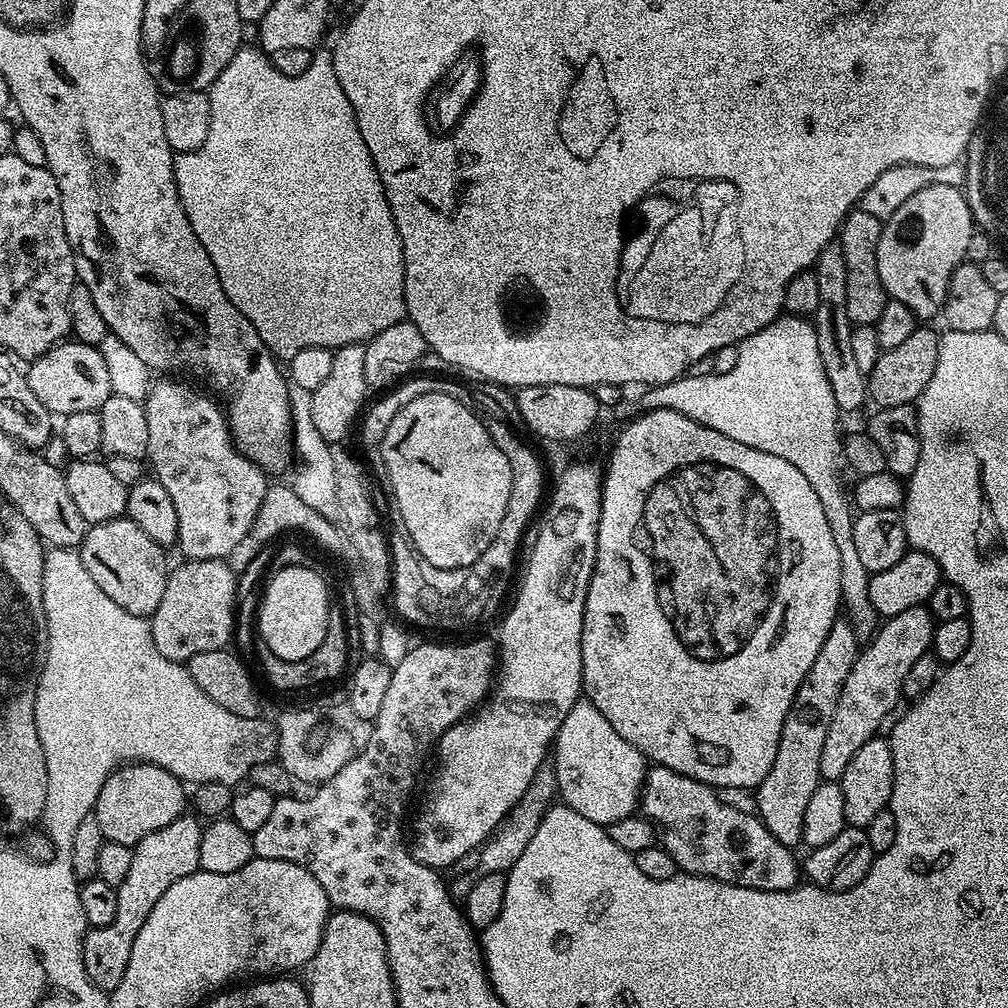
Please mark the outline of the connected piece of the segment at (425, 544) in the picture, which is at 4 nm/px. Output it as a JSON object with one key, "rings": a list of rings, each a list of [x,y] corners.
{"rings":[[[441,392],[422,394],[418,398],[414,398],[414,402],[406,402],[406,406],[402,406],[402,410],[398,410],[398,414],[394,414],[394,422],[390,422],[390,426],[386,426],[386,434],[380,443],[382,464],[386,466],[386,479],[390,483],[396,484],[396,496],[400,496],[400,508],[404,508],[406,528],[412,528],[412,533],[407,537],[414,544],[420,544],[420,552],[424,552],[424,556],[428,556],[431,564],[468,564],[468,560],[472,560],[472,556],[476,556],[476,552],[480,552],[480,548],[484,548],[484,544],[488,544],[488,540],[492,540],[492,532],[496,532],[496,524],[500,524],[500,512],[504,512],[504,500],[508,500],[510,496],[508,489],[510,462],[506,458],[506,454],[502,454],[502,450],[496,445],[492,435],[486,430],[483,419],[479,415],[476,417],[471,412],[472,410],[469,405],[458,402]]]}

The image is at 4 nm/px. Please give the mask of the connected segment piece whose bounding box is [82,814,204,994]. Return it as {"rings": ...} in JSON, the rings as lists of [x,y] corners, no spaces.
{"rings":[[[185,814],[178,817],[170,826],[162,826],[162,830],[154,830],[146,834],[132,848],[130,870],[122,882],[115,885],[118,898],[118,914],[114,914],[114,922],[101,928],[89,927],[84,934],[82,958],[84,969],[91,978],[92,984],[103,992],[111,994],[122,982],[122,974],[126,974],[126,966],[130,962],[130,950],[134,946],[134,938],[138,938],[138,930],[142,930],[142,922],[150,918],[150,910],[154,910],[154,902],[178,882],[178,878],[186,878],[199,869],[198,846],[202,844],[204,828],[195,815]]]}

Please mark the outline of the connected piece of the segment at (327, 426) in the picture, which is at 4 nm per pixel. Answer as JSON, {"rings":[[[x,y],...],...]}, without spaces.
{"rings":[[[363,343],[347,344],[335,349],[332,357],[334,362],[330,365],[330,375],[324,379],[322,386],[318,386],[318,390],[312,392],[310,405],[315,429],[322,434],[328,444],[336,446],[339,445],[339,440],[346,439],[351,432],[353,435],[365,411],[370,389],[366,382],[366,350]]]}

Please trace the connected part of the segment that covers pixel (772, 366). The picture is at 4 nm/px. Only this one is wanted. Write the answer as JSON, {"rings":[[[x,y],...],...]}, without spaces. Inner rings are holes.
{"rings":[[[781,314],[775,320],[770,321],[762,330],[758,330],[758,334],[750,334],[745,340],[741,340],[738,345],[738,363],[734,366],[734,370],[722,372],[719,374],[707,374],[708,376],[692,376],[696,374],[684,374],[680,379],[665,383],[663,386],[656,386],[653,392],[648,392],[644,396],[645,409],[665,408],[666,410],[674,410],[678,414],[686,414],[686,418],[690,418],[694,422],[698,422],[702,426],[710,426],[710,430],[718,430],[718,434],[726,434],[726,438],[734,438],[734,442],[742,442],[742,446],[754,446],[754,450],[766,450],[766,454],[778,454],[778,458],[786,458],[786,462],[790,462],[790,466],[798,466],[798,470],[802,470],[802,474],[806,474],[806,482],[810,482],[810,486],[814,486],[814,494],[818,494],[818,502],[822,502],[822,506],[826,510],[826,522],[830,522],[830,534],[834,534],[834,546],[838,546],[838,562],[840,563],[840,599],[844,601],[845,607],[850,608],[848,613],[849,619],[853,622],[853,627],[857,633],[871,633],[877,627],[878,617],[872,603],[870,602],[870,594],[868,593],[868,577],[869,573],[866,566],[862,566],[856,547],[854,547],[854,530],[852,522],[854,519],[854,508],[844,497],[844,492],[840,489],[840,476],[836,471],[842,468],[842,440],[838,435],[836,437],[836,427],[840,424],[842,413],[840,407],[834,402],[834,390],[830,388],[826,370],[822,364],[822,354],[818,354],[818,338],[816,337],[816,329],[803,316],[790,316]]]}

